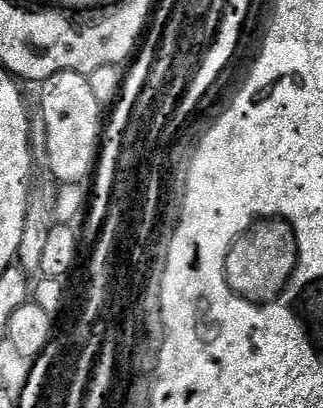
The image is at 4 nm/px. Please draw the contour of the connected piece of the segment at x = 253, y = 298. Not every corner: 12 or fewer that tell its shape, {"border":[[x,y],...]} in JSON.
{"border":[[253,214],[221,258],[225,290],[277,306],[301,270],[289,214]]}

